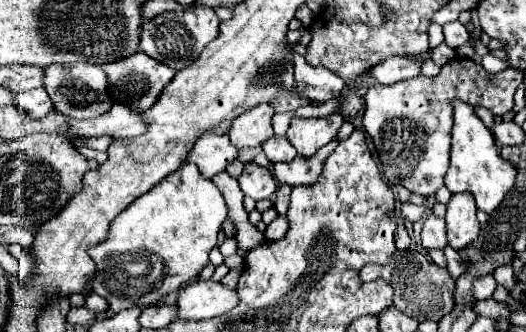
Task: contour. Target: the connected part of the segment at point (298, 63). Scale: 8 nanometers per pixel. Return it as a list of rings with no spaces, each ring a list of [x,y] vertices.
[[[293,45],[285,47],[293,59],[293,73],[295,73],[295,83],[299,91],[303,91],[307,97],[315,101],[329,101],[331,97],[339,95],[345,89],[345,81],[339,79],[339,75],[327,71],[325,67],[311,67],[303,55],[299,55]]]

